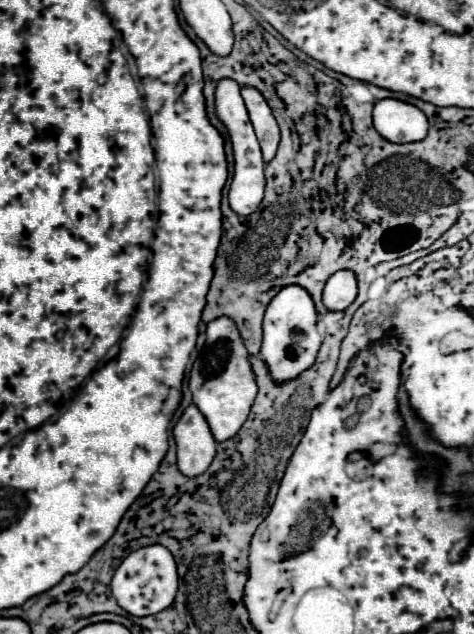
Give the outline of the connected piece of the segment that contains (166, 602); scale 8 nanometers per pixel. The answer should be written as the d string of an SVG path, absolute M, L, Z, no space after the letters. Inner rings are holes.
M146 546L136 552L132 552L116 570L112 578L112 596L116 602L132 616L150 616L164 608L168 608L174 602L178 590L178 574L176 574L176 562L172 554L160 546Z

